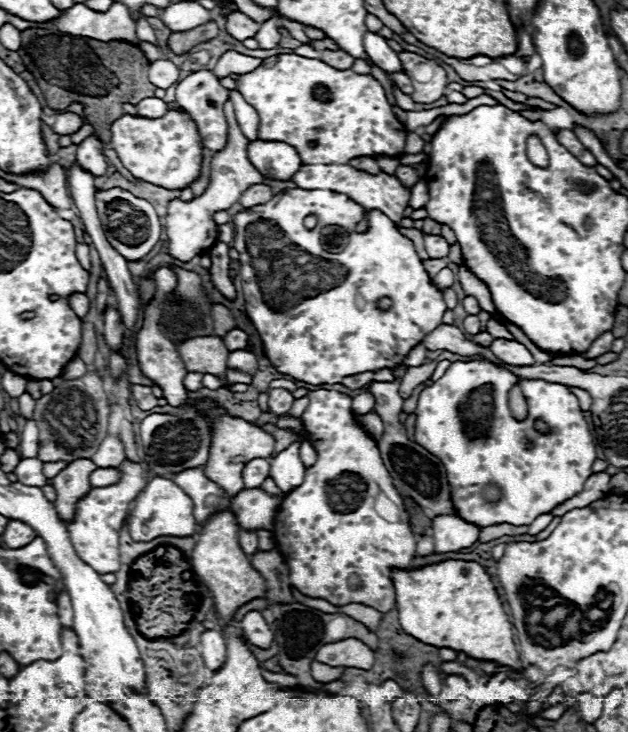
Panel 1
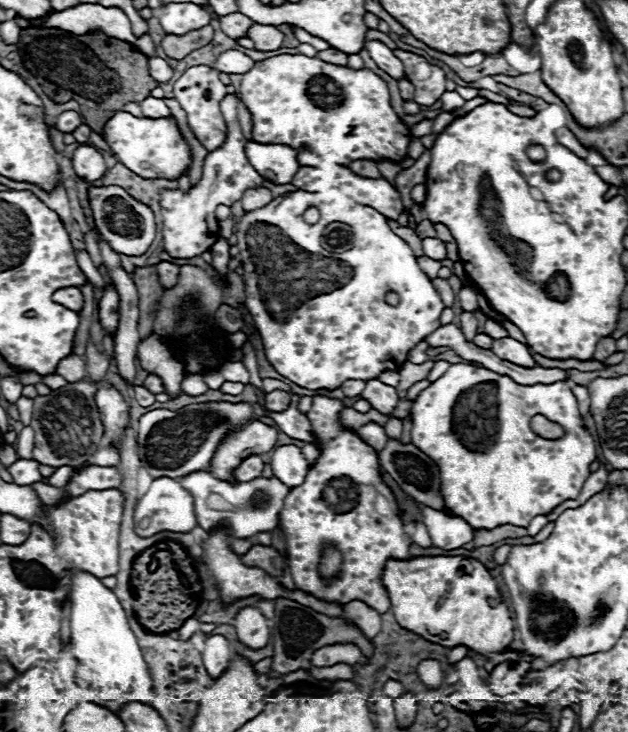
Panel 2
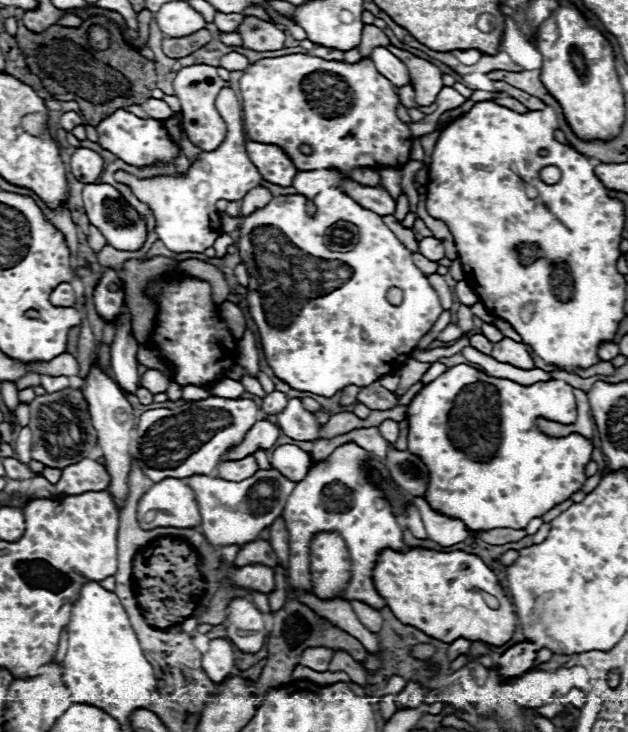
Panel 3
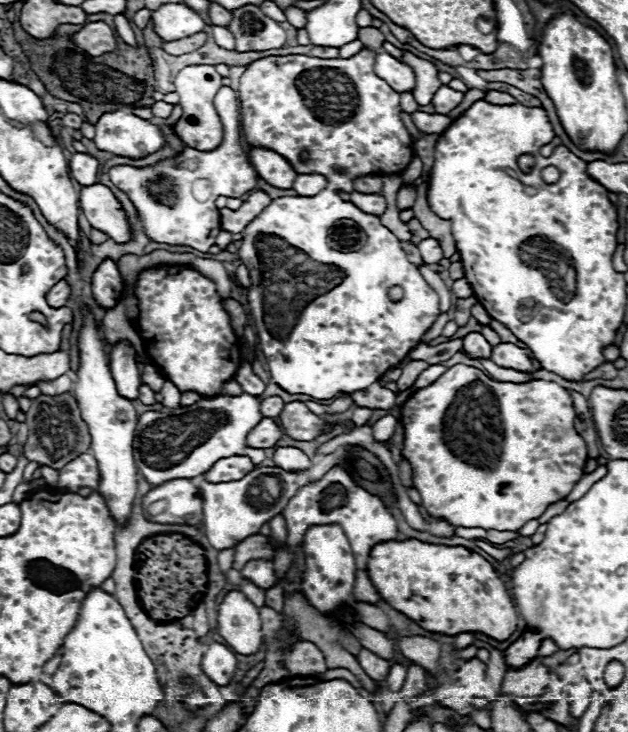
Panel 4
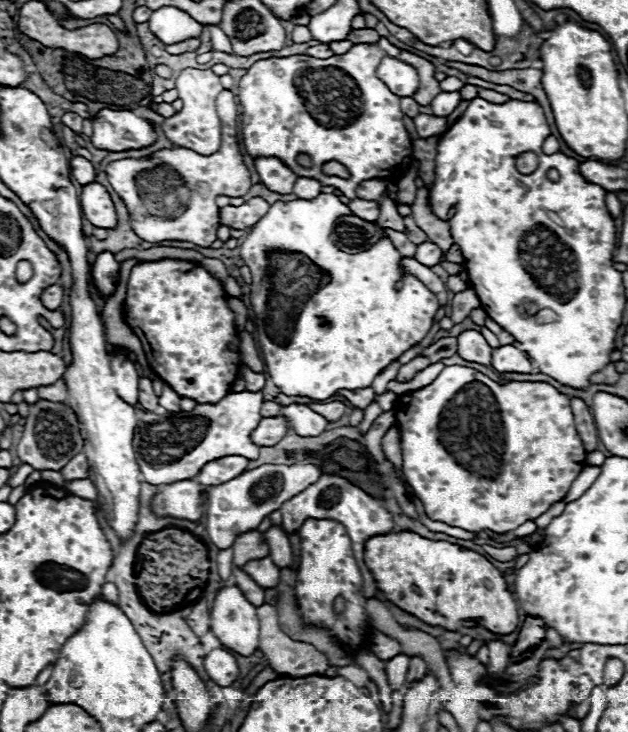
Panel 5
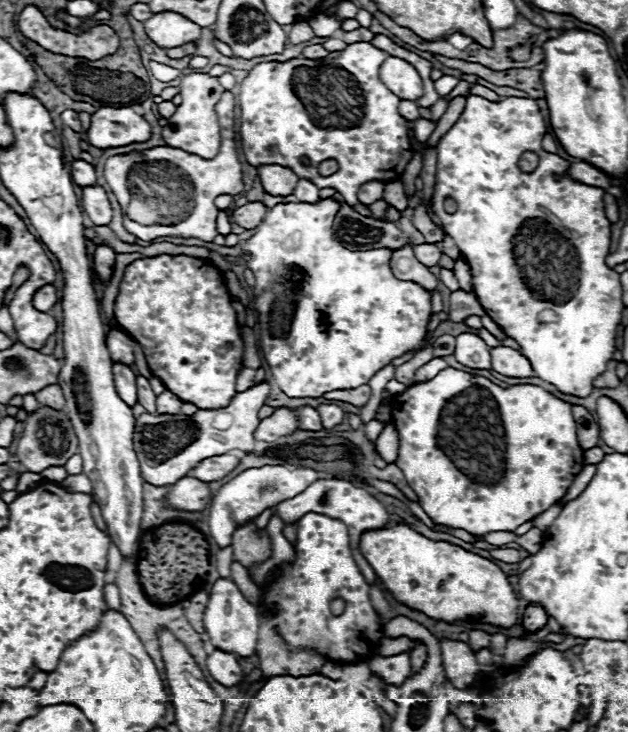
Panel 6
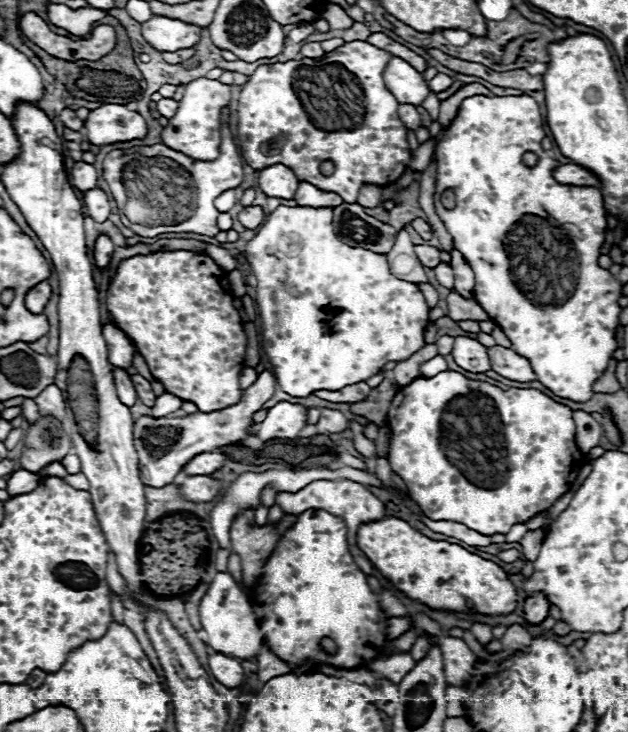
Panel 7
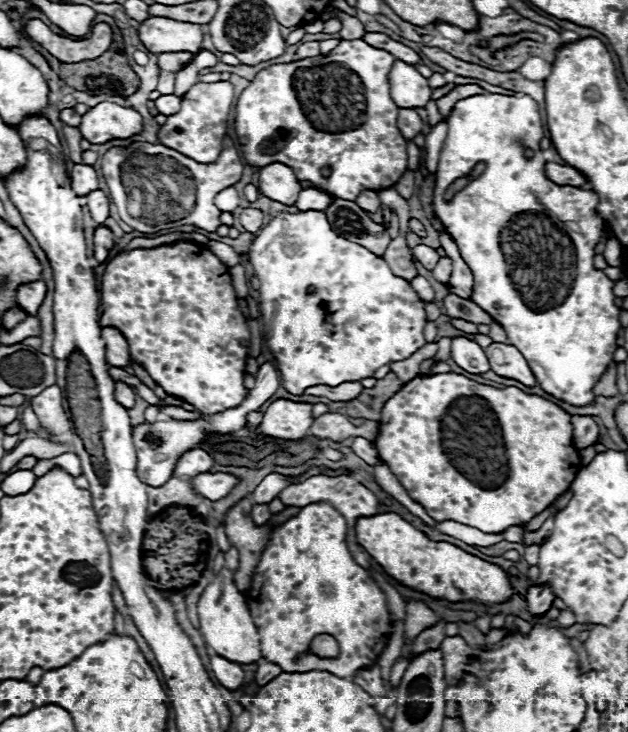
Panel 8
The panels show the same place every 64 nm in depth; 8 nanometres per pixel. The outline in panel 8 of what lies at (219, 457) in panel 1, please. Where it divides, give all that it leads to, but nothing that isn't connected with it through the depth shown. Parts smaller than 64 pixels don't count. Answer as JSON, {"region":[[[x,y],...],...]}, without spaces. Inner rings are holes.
{"region":[[[280,398],[268,406],[258,430],[264,436],[298,440],[306,436],[306,430],[312,426],[312,422],[312,404]]]}

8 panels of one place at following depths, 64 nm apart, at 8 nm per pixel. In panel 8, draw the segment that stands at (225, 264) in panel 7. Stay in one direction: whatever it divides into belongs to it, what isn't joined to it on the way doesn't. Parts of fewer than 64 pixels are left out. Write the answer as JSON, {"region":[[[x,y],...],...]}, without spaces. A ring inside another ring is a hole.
{"region":[[[210,240],[210,242],[208,242],[208,250],[210,250],[214,256],[218,256],[218,260],[220,260],[222,264],[226,264],[228,268],[240,264],[240,254],[236,254],[234,248],[230,248],[228,244],[222,244],[222,242],[214,242],[214,240]]]}

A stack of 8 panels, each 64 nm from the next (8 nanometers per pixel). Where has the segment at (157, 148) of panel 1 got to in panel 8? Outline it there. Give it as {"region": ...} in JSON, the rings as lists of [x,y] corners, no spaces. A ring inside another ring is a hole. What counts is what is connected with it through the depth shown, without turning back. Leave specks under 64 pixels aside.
{"region":[[[102,102],[82,116],[80,132],[92,144],[130,138],[142,132],[142,116],[132,108],[124,108],[114,102]]]}

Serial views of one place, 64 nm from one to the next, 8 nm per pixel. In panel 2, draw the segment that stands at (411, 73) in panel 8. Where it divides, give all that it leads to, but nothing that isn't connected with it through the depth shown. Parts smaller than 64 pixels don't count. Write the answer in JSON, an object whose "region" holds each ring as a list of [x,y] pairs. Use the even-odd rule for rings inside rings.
{"region":[[[368,40],[364,44],[364,48],[368,50],[370,58],[378,64],[378,68],[384,70],[388,76],[392,76],[396,80],[404,78],[404,66],[402,66],[402,62],[394,56],[394,52],[386,44],[382,44],[380,40]]]}

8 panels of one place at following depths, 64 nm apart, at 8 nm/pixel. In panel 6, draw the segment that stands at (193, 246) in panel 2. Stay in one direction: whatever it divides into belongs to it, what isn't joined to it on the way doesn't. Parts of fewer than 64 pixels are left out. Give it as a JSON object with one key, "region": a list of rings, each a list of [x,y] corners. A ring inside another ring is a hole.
{"region":[[[228,90],[216,104],[222,146],[220,152],[210,160],[170,146],[130,152],[106,160],[104,178],[118,198],[122,210],[128,212],[126,216],[130,220],[124,220],[124,226],[130,234],[148,242],[162,236],[212,242],[218,236],[216,218],[220,210],[214,206],[214,198],[220,194],[236,196],[244,190],[244,174],[234,140],[234,104],[234,94]]]}

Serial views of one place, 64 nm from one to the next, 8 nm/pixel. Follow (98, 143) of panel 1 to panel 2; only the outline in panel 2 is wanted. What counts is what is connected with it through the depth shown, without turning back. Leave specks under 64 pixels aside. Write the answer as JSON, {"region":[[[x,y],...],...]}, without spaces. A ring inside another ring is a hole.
{"region":[[[80,144],[76,148],[72,166],[74,166],[74,172],[80,178],[86,178],[88,182],[94,182],[94,180],[102,178],[108,170],[106,162],[104,162],[104,156],[94,146],[88,146],[88,144]]]}

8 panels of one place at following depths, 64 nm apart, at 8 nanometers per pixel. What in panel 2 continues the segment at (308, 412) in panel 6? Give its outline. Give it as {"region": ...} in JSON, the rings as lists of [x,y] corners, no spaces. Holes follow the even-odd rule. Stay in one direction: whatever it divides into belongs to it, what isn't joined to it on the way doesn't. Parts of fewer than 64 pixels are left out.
{"region":[[[292,394],[292,406],[284,412],[266,412],[264,414],[274,420],[274,424],[284,432],[288,434],[290,438],[296,438],[296,440],[302,440],[302,442],[314,442],[314,434],[312,434],[312,428],[310,428],[310,422],[306,418],[306,414],[300,414],[298,408],[296,408],[296,402],[300,400],[300,396]]]}

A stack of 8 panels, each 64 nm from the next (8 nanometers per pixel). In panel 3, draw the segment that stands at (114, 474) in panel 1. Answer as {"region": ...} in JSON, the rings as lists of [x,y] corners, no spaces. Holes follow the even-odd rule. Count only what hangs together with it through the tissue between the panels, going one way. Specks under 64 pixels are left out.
{"region":[[[84,458],[74,466],[66,466],[62,470],[60,482],[56,484],[58,492],[66,496],[84,494],[90,490],[98,492],[98,490],[106,490],[108,486],[110,486],[110,474],[106,472],[106,468],[88,458]]]}

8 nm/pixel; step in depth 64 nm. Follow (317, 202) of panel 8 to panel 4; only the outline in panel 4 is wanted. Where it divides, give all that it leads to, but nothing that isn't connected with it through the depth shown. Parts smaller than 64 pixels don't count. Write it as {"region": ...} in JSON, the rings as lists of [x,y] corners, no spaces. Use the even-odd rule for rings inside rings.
{"region":[[[298,174],[292,188],[302,196],[314,196],[320,190],[324,190],[326,184],[328,180],[322,174]]]}

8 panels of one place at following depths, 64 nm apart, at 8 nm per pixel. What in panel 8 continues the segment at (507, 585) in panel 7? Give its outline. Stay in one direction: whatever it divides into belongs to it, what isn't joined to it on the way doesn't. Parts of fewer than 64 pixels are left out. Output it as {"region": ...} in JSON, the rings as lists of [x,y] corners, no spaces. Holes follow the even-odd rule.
{"region":[[[398,514],[360,518],[356,522],[356,540],[384,568],[386,574],[430,598],[452,604],[480,602],[486,606],[504,604],[512,598],[512,584],[500,566],[472,556],[454,544],[430,540],[424,532],[416,530]]]}

